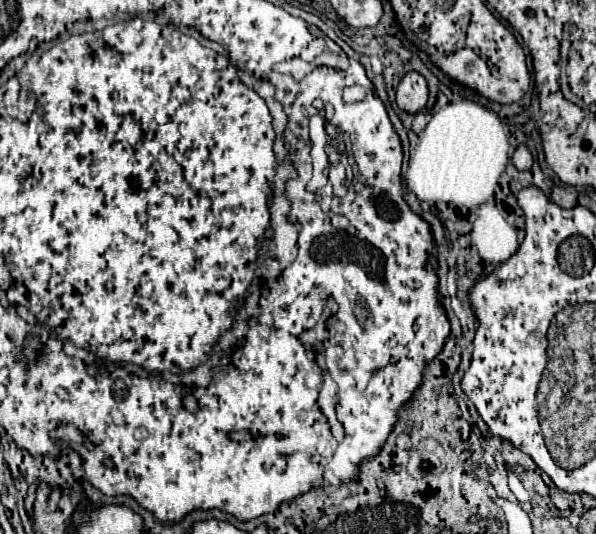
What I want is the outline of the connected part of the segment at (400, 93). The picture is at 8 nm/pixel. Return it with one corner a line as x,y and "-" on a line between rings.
408,71
396,89
398,107
408,113
418,113
420,109
424,109
426,101
428,101
426,79
418,71

